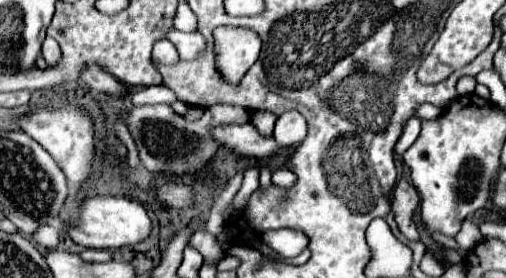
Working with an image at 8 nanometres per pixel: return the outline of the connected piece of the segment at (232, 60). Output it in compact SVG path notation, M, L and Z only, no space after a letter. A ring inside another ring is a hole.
M220 26L214 30L214 40L216 40L218 70L226 76L228 83L238 84L240 78L246 74L246 70L258 60L262 44L260 38L246 28ZM226 66L230 66L232 74L242 74L242 76L230 76Z

